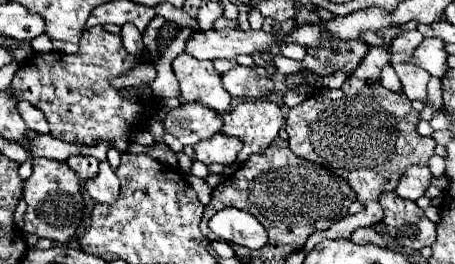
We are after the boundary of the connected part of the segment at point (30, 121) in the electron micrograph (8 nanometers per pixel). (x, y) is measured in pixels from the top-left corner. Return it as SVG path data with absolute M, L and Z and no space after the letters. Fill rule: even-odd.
M20 101L20 103L18 103L18 111L20 111L24 123L26 123L30 129L34 129L36 133L48 133L48 121L46 121L46 117L44 117L44 113L42 113L40 109L32 107L32 105L26 103L26 101Z

